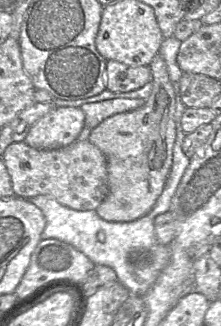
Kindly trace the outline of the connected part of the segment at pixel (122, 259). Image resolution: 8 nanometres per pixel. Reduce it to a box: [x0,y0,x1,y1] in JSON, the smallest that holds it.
[28,36,190,296]

